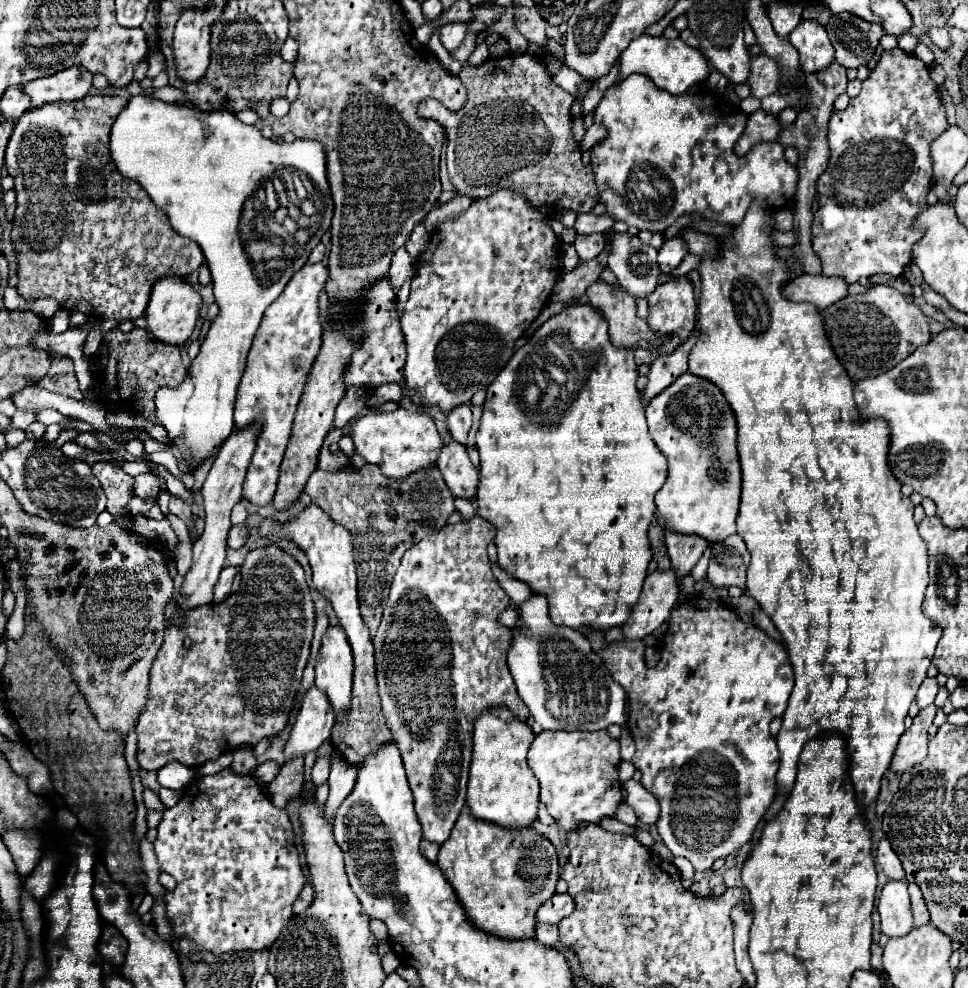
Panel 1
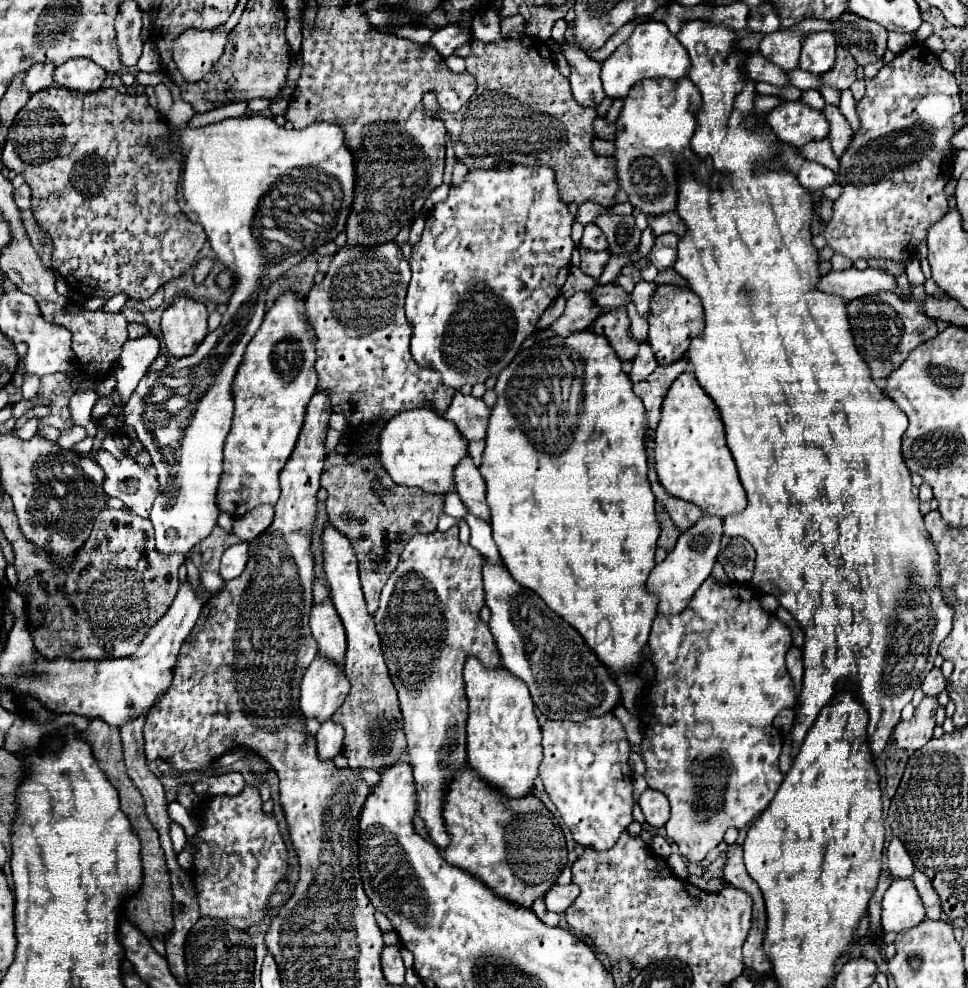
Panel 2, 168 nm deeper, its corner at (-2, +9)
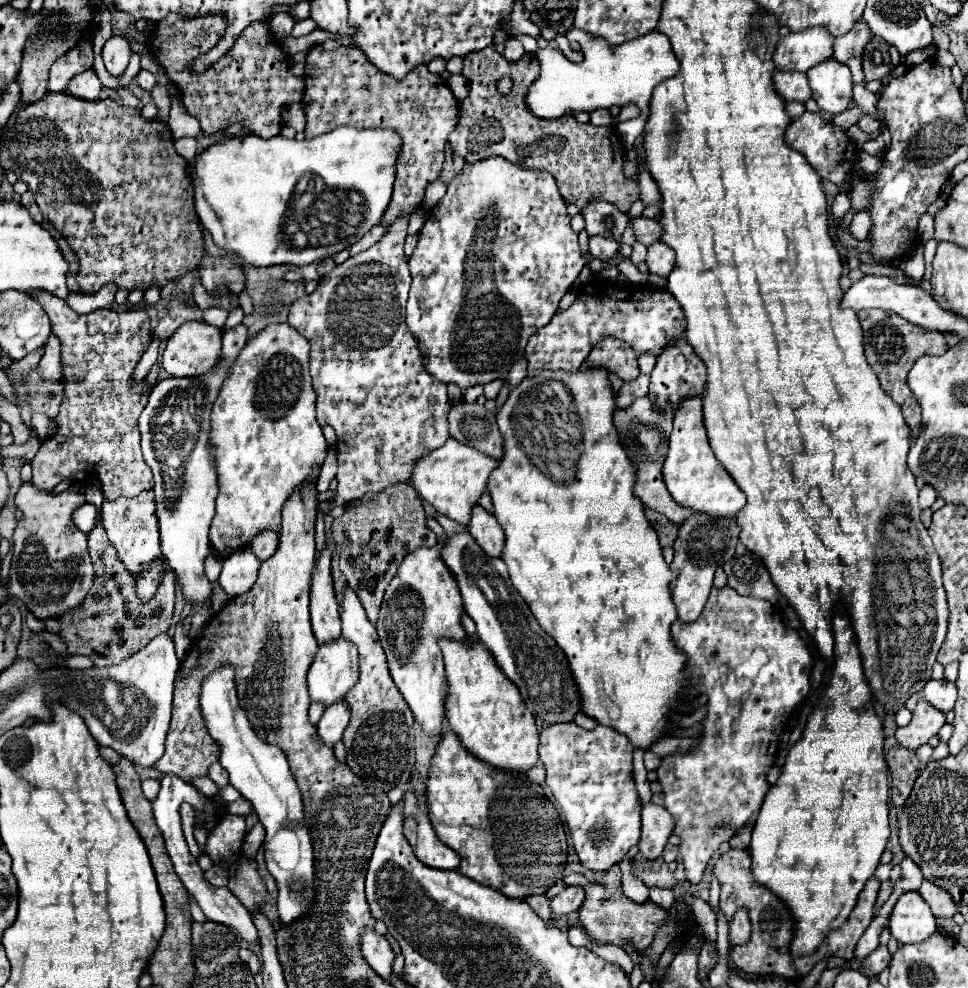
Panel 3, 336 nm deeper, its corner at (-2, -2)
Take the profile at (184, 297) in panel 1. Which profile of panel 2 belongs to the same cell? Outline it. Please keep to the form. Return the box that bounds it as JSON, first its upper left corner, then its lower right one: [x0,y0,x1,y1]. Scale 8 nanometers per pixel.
[162,295,208,357]

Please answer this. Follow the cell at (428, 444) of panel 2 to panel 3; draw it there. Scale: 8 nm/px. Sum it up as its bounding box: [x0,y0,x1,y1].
[410,440,498,528]

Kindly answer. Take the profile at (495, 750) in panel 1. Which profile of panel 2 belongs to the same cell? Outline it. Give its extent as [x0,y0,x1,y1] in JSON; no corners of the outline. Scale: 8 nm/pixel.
[464,659,542,799]

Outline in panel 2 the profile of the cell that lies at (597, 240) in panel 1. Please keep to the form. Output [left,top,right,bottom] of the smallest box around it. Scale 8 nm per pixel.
[580,223,608,251]

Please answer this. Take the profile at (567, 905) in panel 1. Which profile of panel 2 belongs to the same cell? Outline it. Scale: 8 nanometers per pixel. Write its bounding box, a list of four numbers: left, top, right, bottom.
[544,885,580,913]

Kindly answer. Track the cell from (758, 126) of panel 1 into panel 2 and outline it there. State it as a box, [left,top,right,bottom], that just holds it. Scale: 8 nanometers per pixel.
[766,101,830,147]

